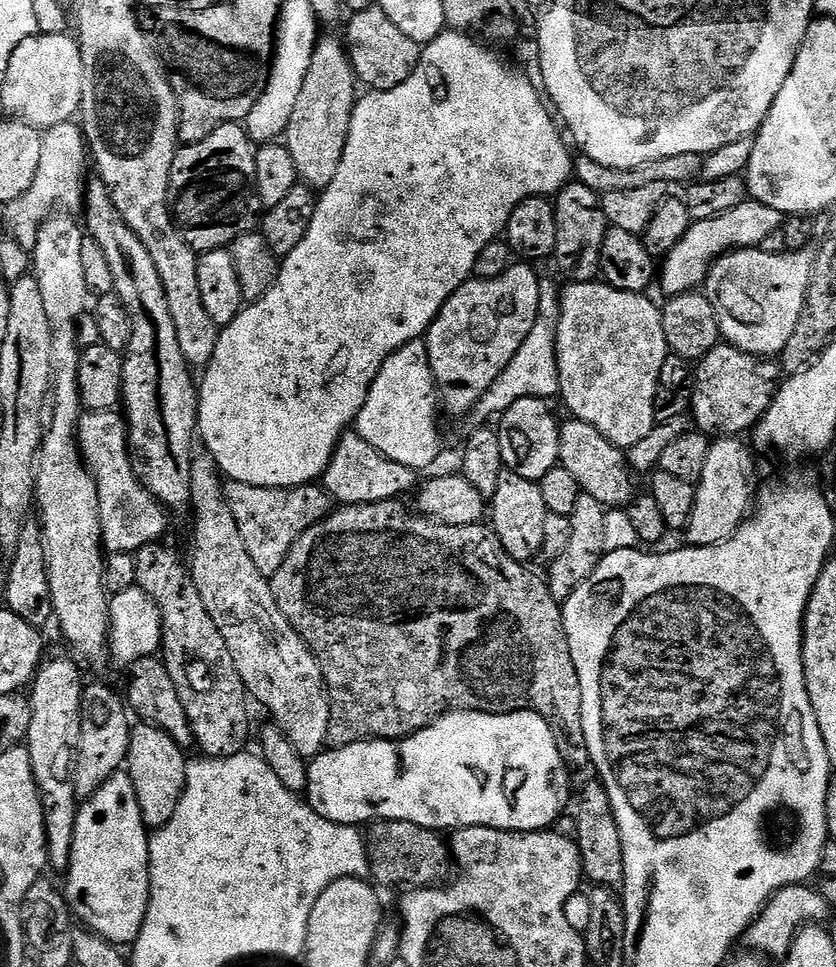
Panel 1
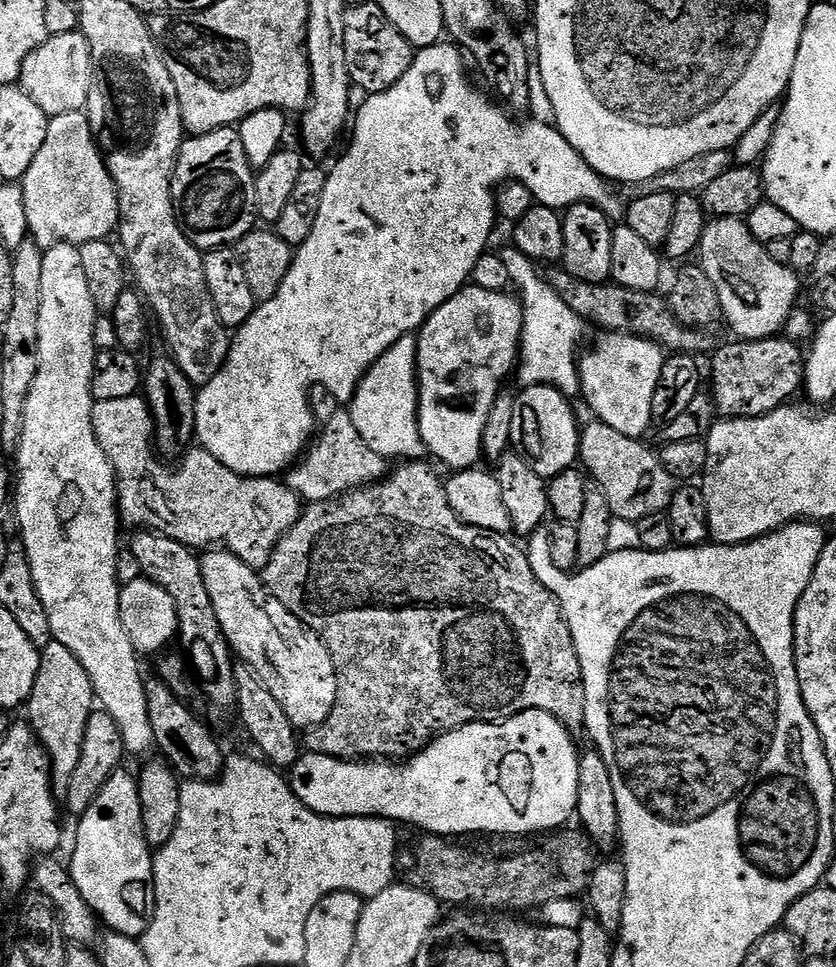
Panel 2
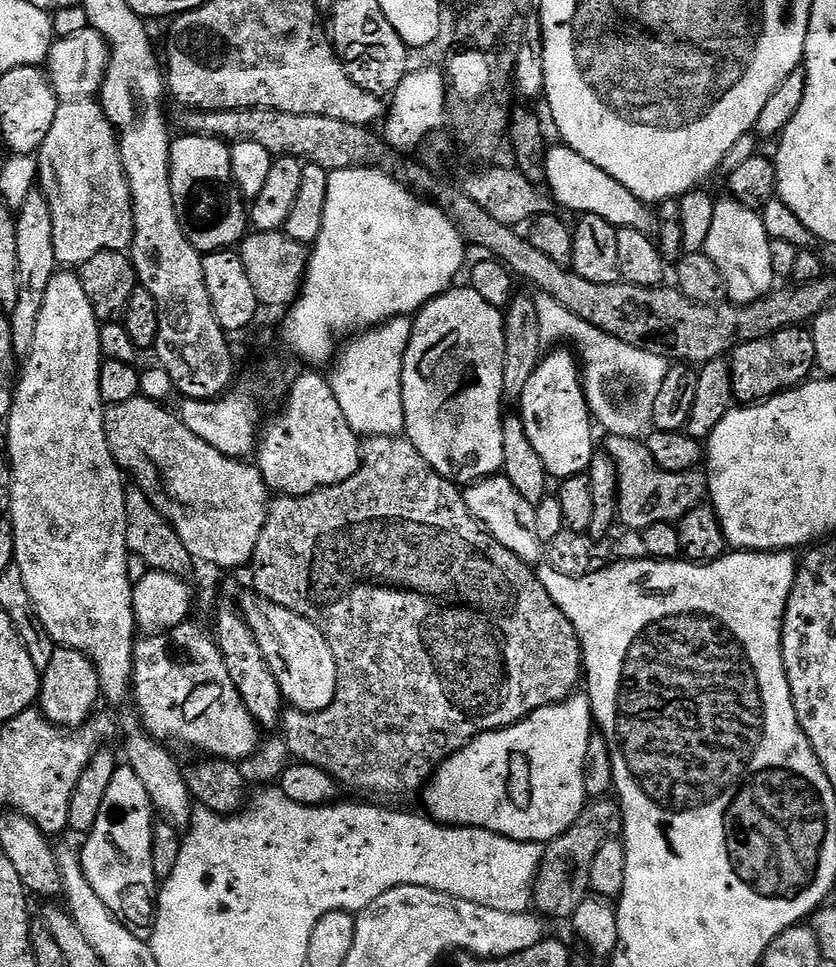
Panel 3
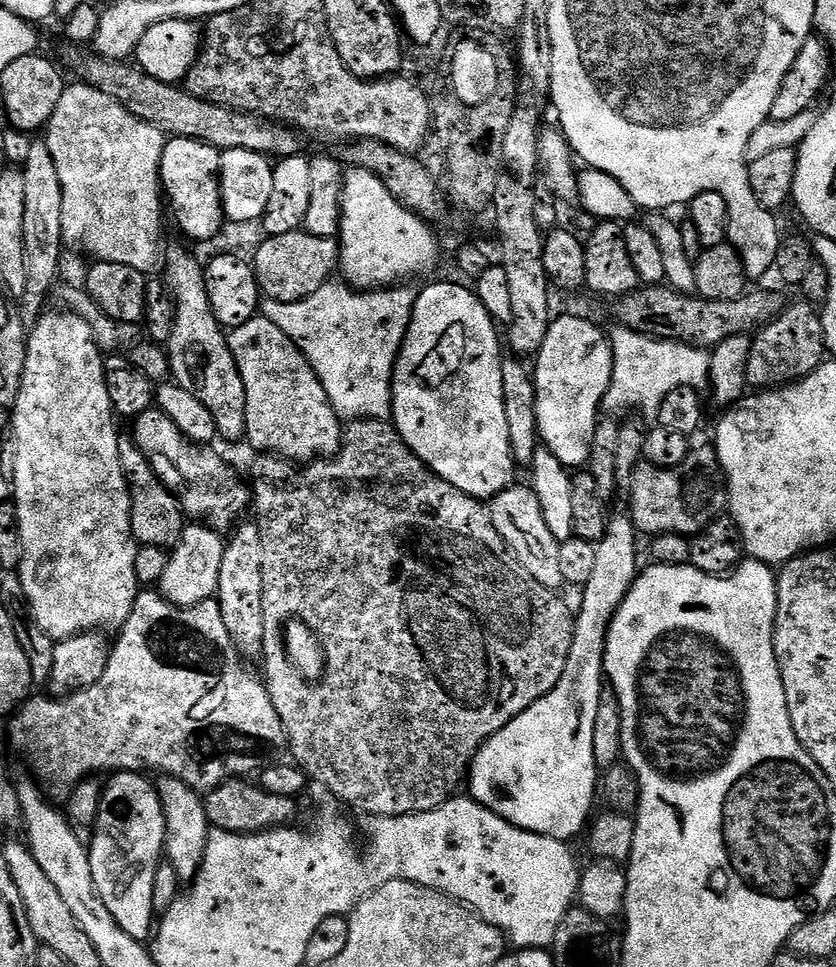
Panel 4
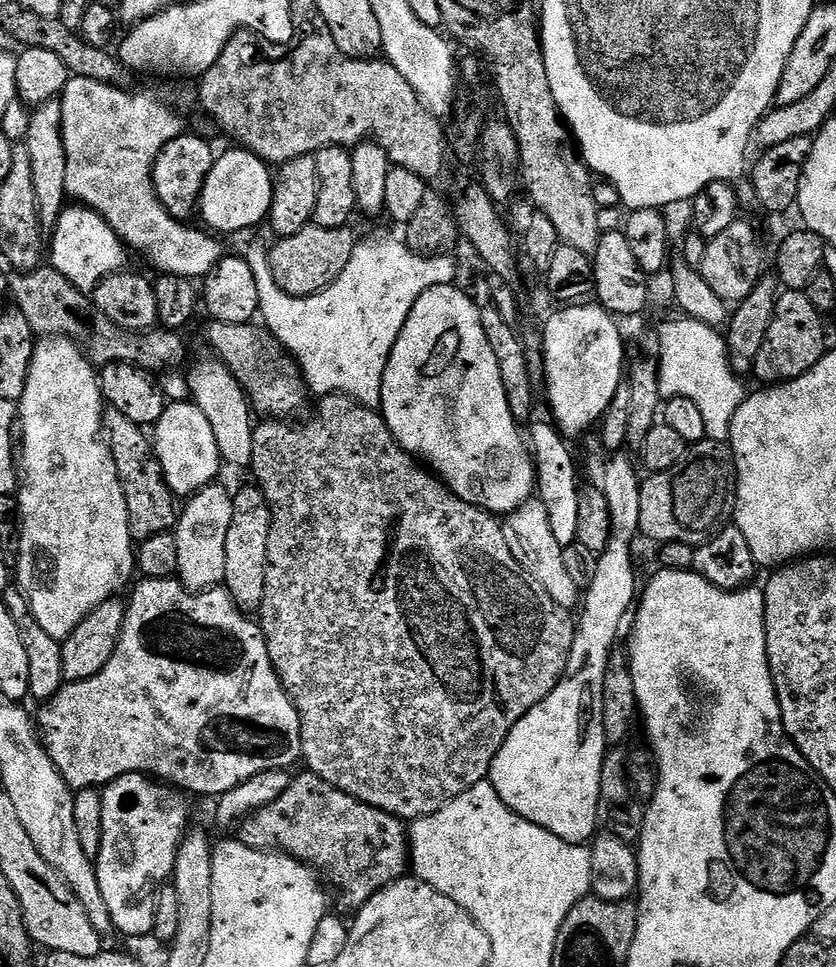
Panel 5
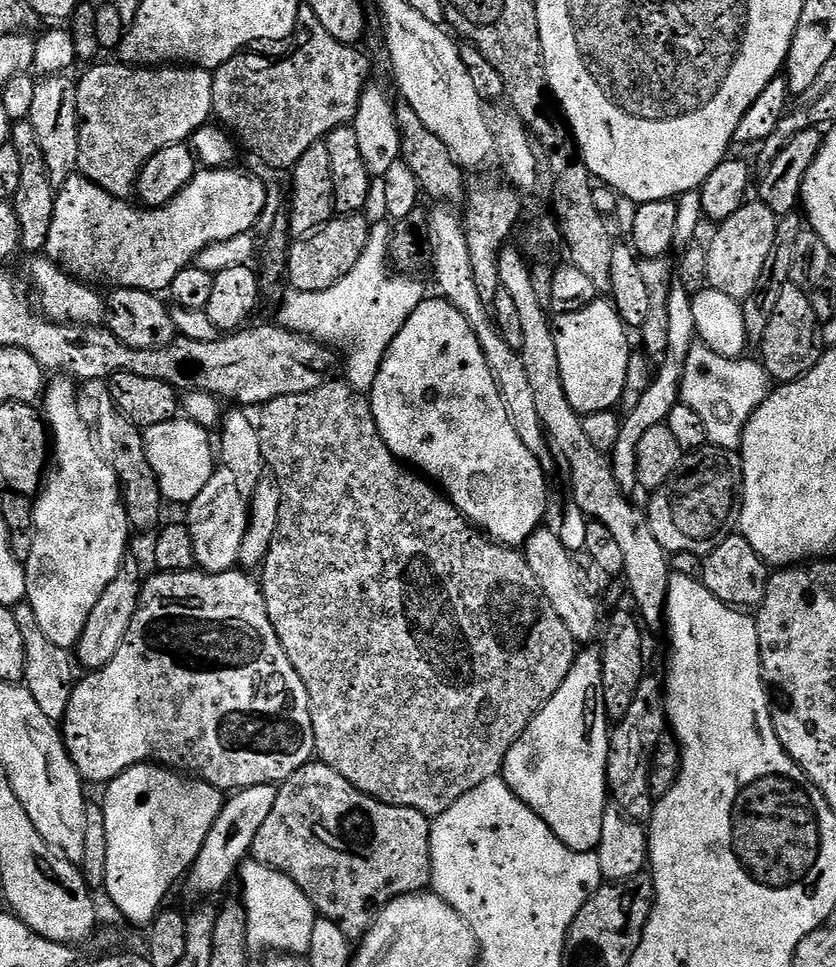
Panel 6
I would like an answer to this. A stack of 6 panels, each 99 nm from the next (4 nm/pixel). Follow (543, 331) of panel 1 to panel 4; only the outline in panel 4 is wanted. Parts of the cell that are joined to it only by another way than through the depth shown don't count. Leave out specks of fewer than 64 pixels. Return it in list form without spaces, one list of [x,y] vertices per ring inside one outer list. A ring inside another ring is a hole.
[[[616,326],[613,329],[610,332],[612,381],[604,395],[602,408],[605,413],[616,414],[612,412],[628,412],[637,408],[645,416],[645,421],[656,422],[660,419],[662,398],[666,398],[670,390],[676,390],[678,386],[697,390],[709,387],[712,367],[705,349],[681,344],[678,340],[657,340],[655,336],[643,336],[629,328]]]

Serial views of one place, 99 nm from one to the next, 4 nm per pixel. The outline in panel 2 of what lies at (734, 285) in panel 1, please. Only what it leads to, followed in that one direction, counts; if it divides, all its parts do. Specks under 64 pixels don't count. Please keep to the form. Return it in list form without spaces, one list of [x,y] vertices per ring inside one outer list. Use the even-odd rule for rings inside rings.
[[[713,219],[706,229],[708,261],[702,267],[718,290],[723,319],[742,340],[766,340],[777,335],[800,296],[801,277],[792,267],[770,258],[767,247],[750,234],[743,219]]]

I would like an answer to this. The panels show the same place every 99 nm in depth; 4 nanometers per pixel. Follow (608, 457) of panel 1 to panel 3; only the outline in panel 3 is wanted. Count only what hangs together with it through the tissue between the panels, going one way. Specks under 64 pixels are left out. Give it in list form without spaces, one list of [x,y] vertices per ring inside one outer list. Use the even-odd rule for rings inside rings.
[[[613,436],[607,437],[608,444],[606,444],[606,451],[610,454],[610,458],[614,460],[614,466],[616,467],[616,473],[618,474],[618,486],[616,487],[616,511],[618,513],[619,523],[624,523],[623,527],[628,530],[643,530],[654,526],[655,524],[676,524],[681,520],[691,508],[696,507],[697,504],[705,503],[708,495],[708,478],[703,471],[693,470],[691,472],[667,472],[662,470],[658,466],[658,462],[654,462],[654,458],[650,458],[650,450],[647,443],[643,439],[635,440],[634,438],[626,438],[625,436]]]

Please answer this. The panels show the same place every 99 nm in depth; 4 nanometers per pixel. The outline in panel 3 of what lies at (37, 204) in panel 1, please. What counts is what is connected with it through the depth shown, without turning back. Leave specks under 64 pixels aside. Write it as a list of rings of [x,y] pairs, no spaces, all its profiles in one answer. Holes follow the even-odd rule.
[[[95,99],[61,103],[58,114],[54,114],[54,126],[50,126],[46,142],[42,142],[38,159],[38,188],[50,206],[50,219],[54,222],[54,254],[57,265],[79,266],[90,262],[94,254],[102,254],[102,250],[128,252],[134,238],[132,195],[122,166],[116,130],[106,118],[101,104]]]

